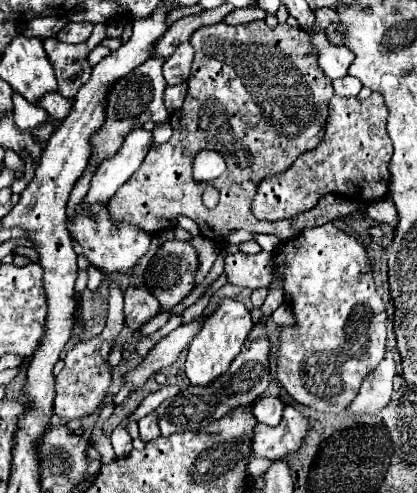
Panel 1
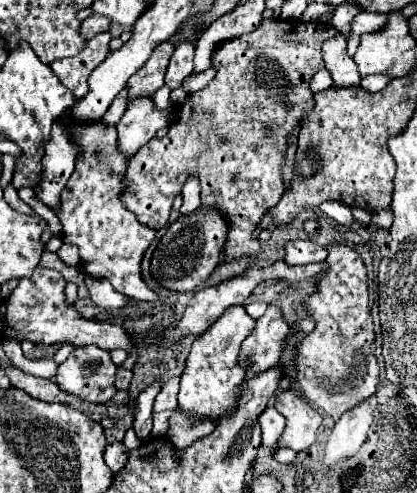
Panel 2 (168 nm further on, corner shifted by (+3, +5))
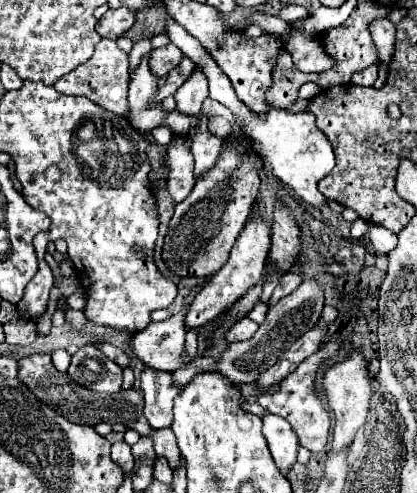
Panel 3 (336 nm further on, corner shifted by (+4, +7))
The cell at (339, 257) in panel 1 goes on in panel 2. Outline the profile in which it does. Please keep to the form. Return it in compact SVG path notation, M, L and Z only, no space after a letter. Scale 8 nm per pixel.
M329 243L325 245L325 249L327 249L327 259L325 259L327 269L319 273L317 281L313 283L315 293L311 293L301 303L307 315L315 319L315 329L295 345L295 375L297 375L301 397L313 407L317 407L319 411L323 411L325 415L339 419L341 413L353 409L353 405L361 403L363 399L371 397L377 391L379 365L371 349L375 341L375 329L373 329L373 315L369 307L369 295L367 295L365 263L359 257L359 253L347 245Z

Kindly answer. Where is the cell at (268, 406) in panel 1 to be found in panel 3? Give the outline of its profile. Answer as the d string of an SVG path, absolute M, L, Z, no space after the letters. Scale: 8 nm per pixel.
M262 417L264 421L264 437L268 441L268 449L274 457L276 467L280 469L280 473L288 473L298 457L298 437L292 431L292 427L288 425L288 421L284 421L282 417Z

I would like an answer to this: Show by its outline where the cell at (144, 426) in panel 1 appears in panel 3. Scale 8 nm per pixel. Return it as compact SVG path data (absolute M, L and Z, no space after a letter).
M314 279L304 281L300 285L300 289L296 289L296 293L290 293L288 297L284 297L276 305L272 305L272 309L266 315L266 321L260 325L260 329L254 333L252 339L232 343L222 359L196 357L184 369L178 369L178 373L174 373L172 377L174 377L174 381L178 381L178 385L188 385L194 375L218 369L232 383L254 383L260 373L264 373L268 367L272 367L288 347L292 347L306 331L310 331L318 323L322 309L324 309L324 291L320 289L320 283Z

